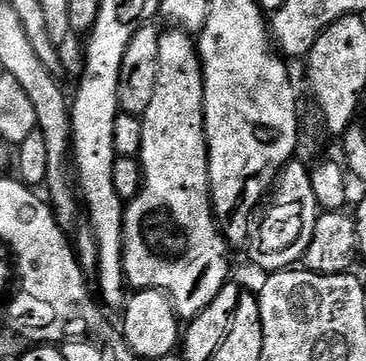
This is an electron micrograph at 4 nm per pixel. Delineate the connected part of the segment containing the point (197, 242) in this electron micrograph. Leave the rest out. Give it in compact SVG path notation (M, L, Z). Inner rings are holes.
M167 27L159 34L161 47L157 54L157 88L153 91L153 100L149 102L149 111L142 115L143 130L141 131L141 151L137 158L143 174L143 188L139 190L132 201L126 202L123 210L123 270L127 276L127 284L132 290L160 289L167 294L171 306L175 308L175 315L180 319L190 319L201 315L209 303L221 291L223 285L228 284L227 277L227 252L229 246L219 231L219 224L215 221L215 212L211 209L211 184L209 183L209 159L207 158L207 132L205 131L205 87L203 86L203 64L199 61L197 41L186 29Z

